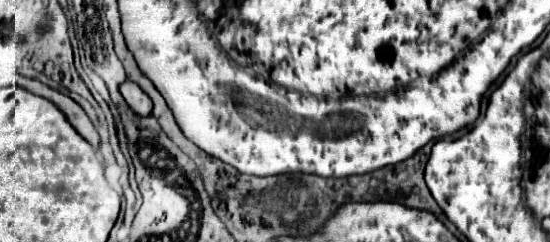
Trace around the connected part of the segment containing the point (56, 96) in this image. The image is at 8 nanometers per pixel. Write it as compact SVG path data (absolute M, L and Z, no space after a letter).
M16 75L16 83L18 83L20 87L24 87L24 89L32 91L34 95L40 95L40 97L52 101L52 103L66 115L66 119L70 121L70 125L72 125L94 149L100 147L100 135L96 133L96 129L94 129L94 125L90 123L88 115L84 113L84 109L82 109L76 101L72 101L68 95L62 95L60 91L56 91L56 89L52 89L52 87L40 83L40 81L36 81L36 79L28 79L28 77Z

